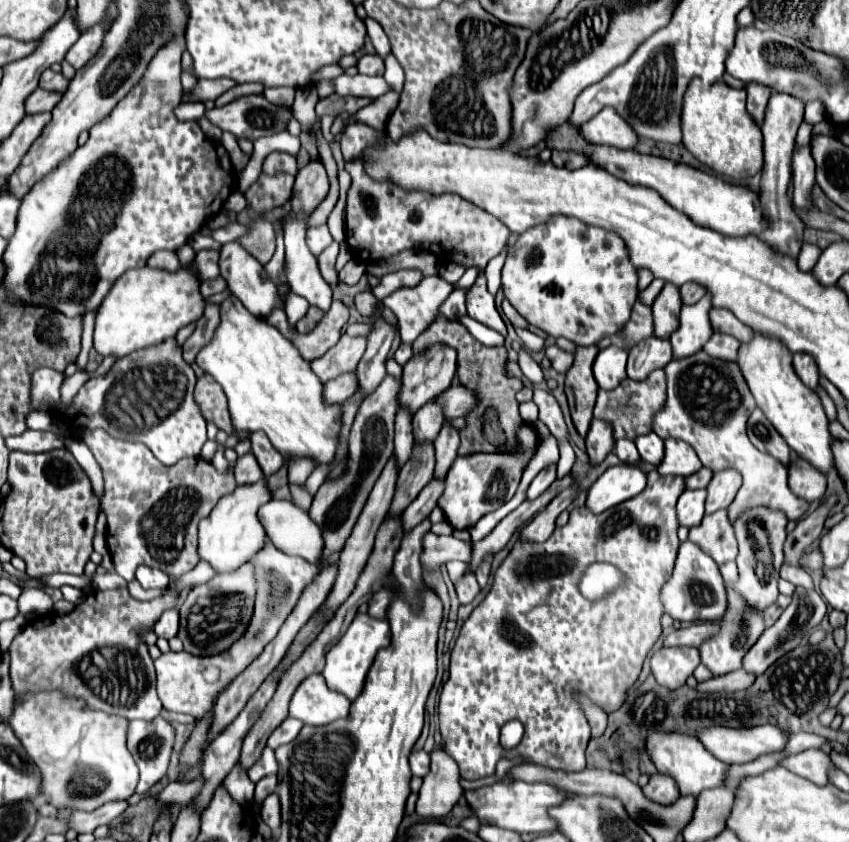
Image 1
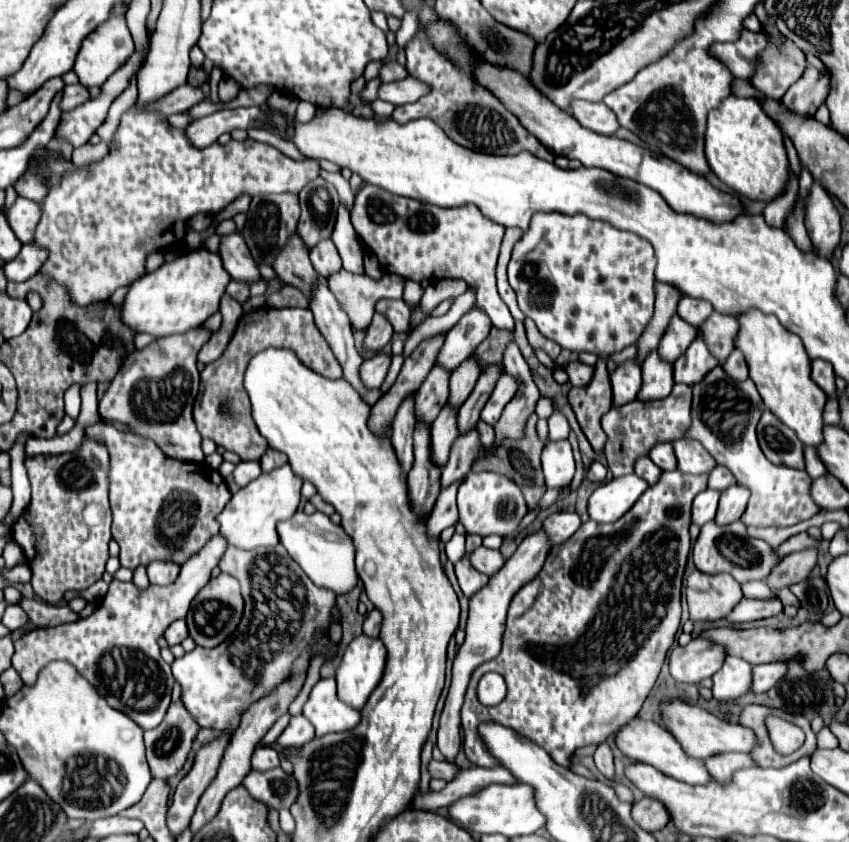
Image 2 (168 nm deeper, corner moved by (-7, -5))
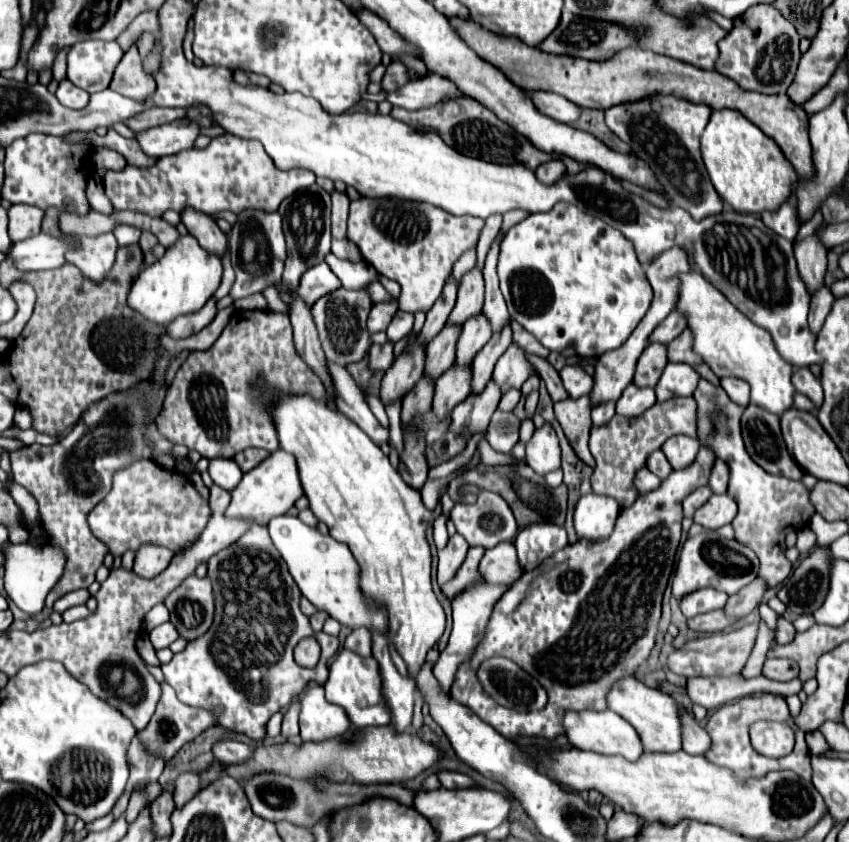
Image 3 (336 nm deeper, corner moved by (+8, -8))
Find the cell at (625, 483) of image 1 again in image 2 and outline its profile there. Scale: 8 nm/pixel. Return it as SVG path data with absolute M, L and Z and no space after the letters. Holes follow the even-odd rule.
M637 475L601 483L589 497L589 517L597 523L615 523L635 505L647 487L647 481Z

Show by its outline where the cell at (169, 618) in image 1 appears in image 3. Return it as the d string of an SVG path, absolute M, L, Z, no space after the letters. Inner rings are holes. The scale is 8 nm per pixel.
M170 622L160 624L160 626L156 626L156 628L150 632L150 642L152 642L152 646L154 646L156 650L170 646L176 638L178 638L178 632L176 632L176 628L174 628Z

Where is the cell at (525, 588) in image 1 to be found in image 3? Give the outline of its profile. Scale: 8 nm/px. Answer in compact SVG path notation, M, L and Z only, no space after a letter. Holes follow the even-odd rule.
M700 448L696 462L690 468L672 472L668 478L660 482L656 490L646 494L638 494L636 502L628 508L622 508L614 532L610 538L590 542L580 538L576 544L568 544L558 556L568 556L564 562L554 566L554 556L548 558L540 568L526 572L520 580L496 602L494 612L490 616L486 636L480 642L476 654L464 662L452 684L450 696L458 702L468 706L474 714L502 732L506 738L544 738L554 740L556 736L564 734L562 718L566 712L582 712L582 710L606 710L606 696L612 690L612 684L624 676L634 676L638 666L642 666L654 644L658 634L658 622L662 614L660 600L664 596L668 576L672 574L674 556L680 544L680 524L682 524L682 500L700 486L708 484L710 468L714 464L714 456L708 448ZM492 656L506 656L520 664L524 672L534 676L542 688L548 692L548 704L542 710L530 712L516 712L510 708L502 708L496 704L484 686L480 684L476 672L484 658Z

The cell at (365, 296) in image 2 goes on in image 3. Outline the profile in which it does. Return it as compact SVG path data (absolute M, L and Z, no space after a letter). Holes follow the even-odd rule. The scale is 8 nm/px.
M338 288L336 292L330 292L328 296L322 296L312 306L312 316L320 334L322 350L330 362L348 366L352 362L358 362L366 356L372 340L366 330L366 318L370 312L370 294L368 290L346 290Z

